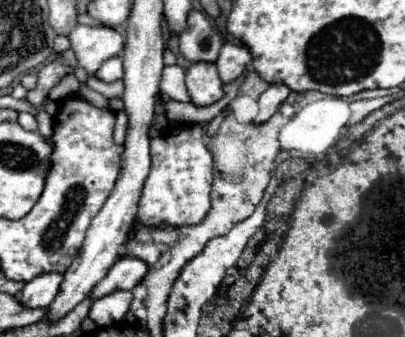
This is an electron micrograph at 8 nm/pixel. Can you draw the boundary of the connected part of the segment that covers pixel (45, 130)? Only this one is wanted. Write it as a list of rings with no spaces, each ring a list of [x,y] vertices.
[[[44,110],[35,116],[38,123],[38,132],[45,138],[50,137],[53,132],[53,118]]]

